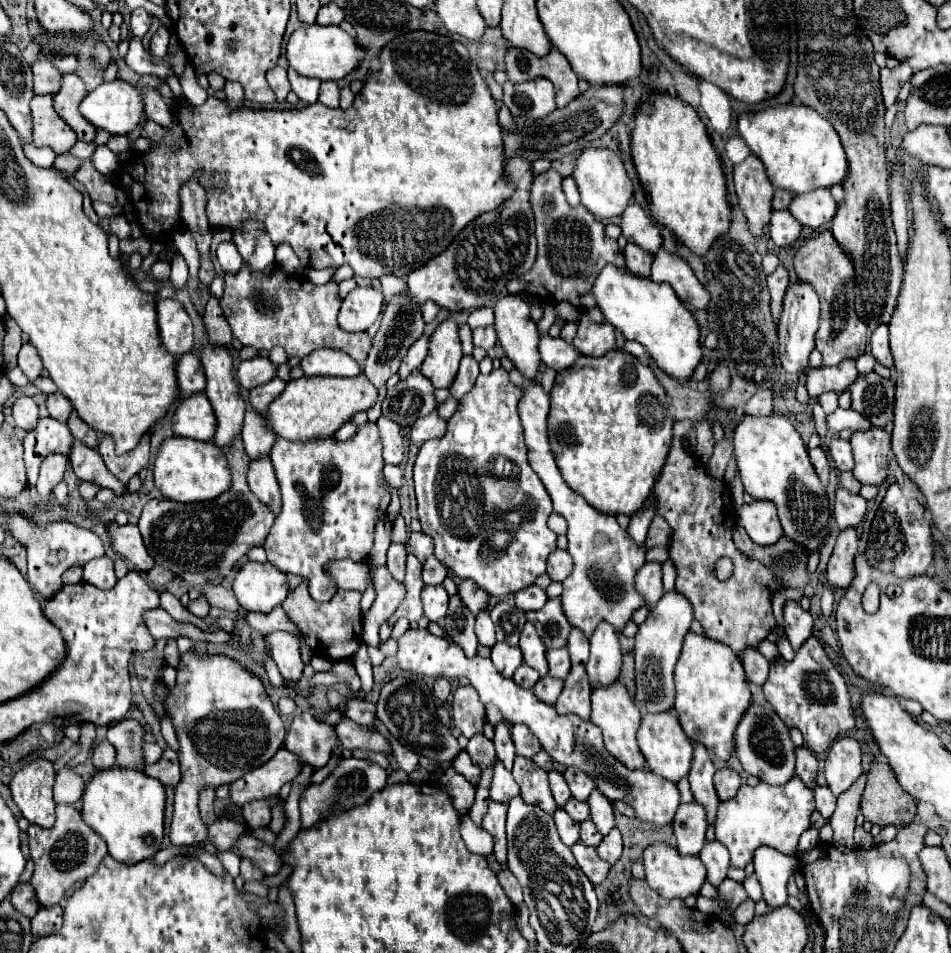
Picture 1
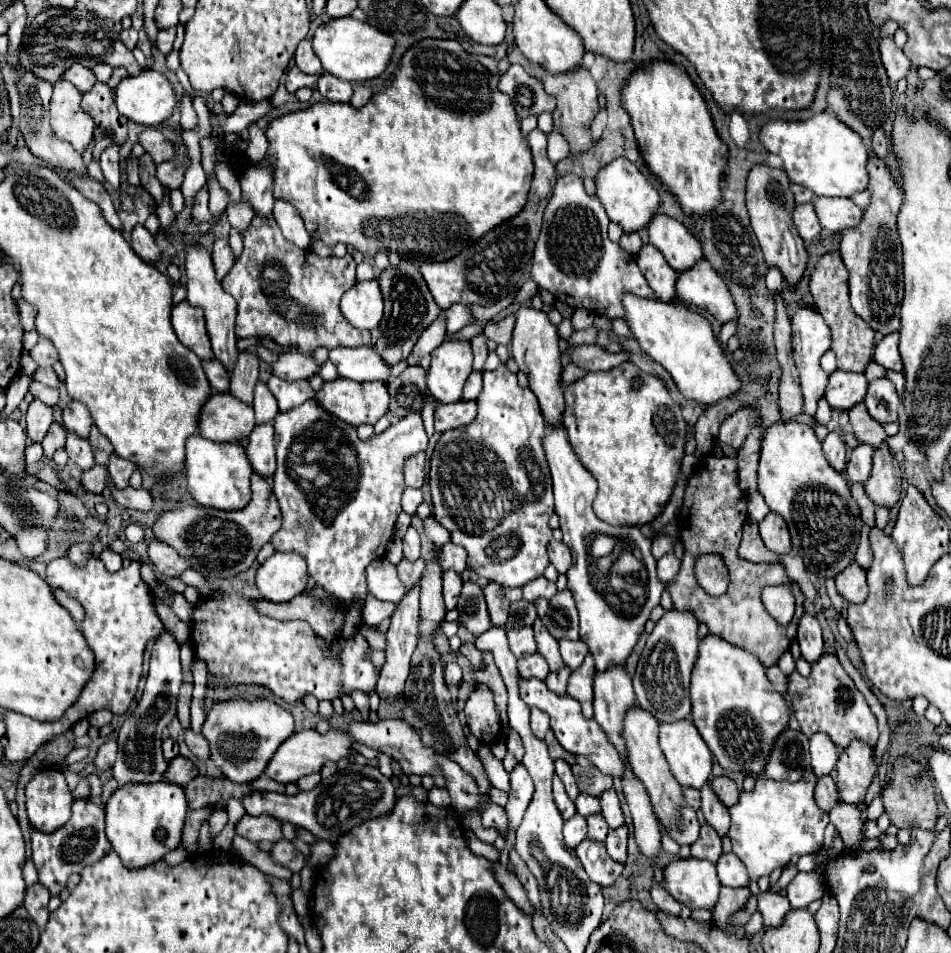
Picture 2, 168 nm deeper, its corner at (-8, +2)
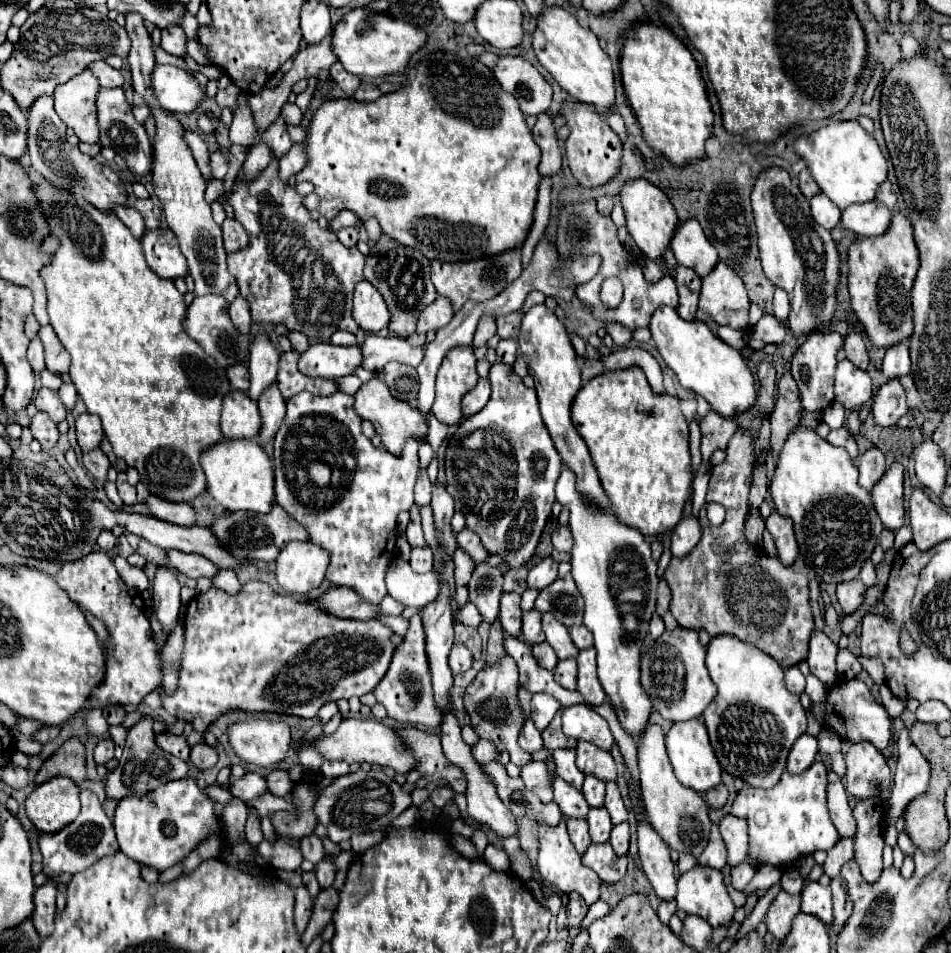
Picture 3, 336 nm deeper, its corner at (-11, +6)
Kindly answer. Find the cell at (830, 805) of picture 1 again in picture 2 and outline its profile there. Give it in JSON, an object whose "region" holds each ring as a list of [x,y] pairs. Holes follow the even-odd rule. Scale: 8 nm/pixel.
{"region":[[[842,800],[830,808],[830,822],[840,830],[844,842],[848,844],[848,850],[856,852],[860,834],[862,834],[862,820],[860,812],[852,804],[844,804]]]}

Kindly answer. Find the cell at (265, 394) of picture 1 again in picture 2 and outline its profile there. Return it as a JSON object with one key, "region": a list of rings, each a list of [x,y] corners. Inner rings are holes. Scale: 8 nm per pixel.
{"region":[[[270,376],[270,380],[266,382],[266,386],[274,394],[274,398],[278,400],[280,412],[288,412],[290,408],[300,406],[300,404],[304,404],[306,400],[310,400],[314,396],[308,380],[286,382],[286,380],[280,380],[276,376]]]}

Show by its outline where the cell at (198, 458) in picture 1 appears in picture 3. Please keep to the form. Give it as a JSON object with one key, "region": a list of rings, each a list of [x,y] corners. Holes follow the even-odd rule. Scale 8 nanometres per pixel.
{"region":[[[221,440],[201,456],[201,466],[207,476],[207,492],[229,512],[253,510],[267,514],[275,502],[273,466],[265,450],[255,440]]]}

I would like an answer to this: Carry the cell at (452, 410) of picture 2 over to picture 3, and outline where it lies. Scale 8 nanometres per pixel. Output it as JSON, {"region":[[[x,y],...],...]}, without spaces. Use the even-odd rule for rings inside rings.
{"region":[[[479,378],[479,384],[463,398],[463,414],[471,416],[479,412],[489,402],[489,394],[491,394],[489,378]]]}

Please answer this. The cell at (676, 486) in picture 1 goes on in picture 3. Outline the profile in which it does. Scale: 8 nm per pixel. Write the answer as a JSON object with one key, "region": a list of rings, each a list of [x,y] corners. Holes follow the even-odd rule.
{"region":[[[763,412],[749,426],[739,426],[725,448],[725,460],[711,468],[707,504],[723,504],[727,510],[725,522],[719,528],[711,526],[707,508],[703,506],[699,512],[703,528],[699,544],[685,558],[671,560],[663,578],[673,594],[669,610],[681,628],[705,630],[709,636],[731,634],[775,658],[781,668],[791,668],[807,658],[809,638],[815,630],[809,606],[809,570],[803,558],[787,568],[745,538],[749,488],[755,466],[755,438],[759,436],[761,420],[769,414],[771,412]],[[727,594],[739,596],[739,604],[729,604]]]}

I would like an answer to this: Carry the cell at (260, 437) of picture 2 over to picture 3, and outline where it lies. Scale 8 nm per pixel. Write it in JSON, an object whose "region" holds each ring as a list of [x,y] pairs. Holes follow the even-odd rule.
{"region":[[[271,384],[271,388],[267,388],[267,392],[263,392],[263,396],[259,396],[257,404],[259,404],[261,418],[263,418],[259,442],[261,442],[261,446],[265,446],[269,440],[273,440],[279,424],[285,418],[285,400],[283,400],[277,384]]]}

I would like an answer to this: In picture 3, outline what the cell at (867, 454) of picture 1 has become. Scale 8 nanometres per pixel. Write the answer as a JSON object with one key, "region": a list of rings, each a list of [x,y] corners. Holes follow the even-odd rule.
{"region":[[[891,464],[885,476],[875,484],[871,490],[875,510],[887,530],[899,530],[905,520],[905,506],[903,506],[903,466]]]}

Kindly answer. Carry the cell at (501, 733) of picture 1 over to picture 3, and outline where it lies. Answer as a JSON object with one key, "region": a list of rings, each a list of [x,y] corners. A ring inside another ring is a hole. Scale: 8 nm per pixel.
{"region":[[[531,720],[525,722],[523,730],[521,730],[521,736],[519,736],[519,746],[527,752],[537,752],[543,748],[543,738],[541,738],[541,732],[535,728],[535,724]]]}

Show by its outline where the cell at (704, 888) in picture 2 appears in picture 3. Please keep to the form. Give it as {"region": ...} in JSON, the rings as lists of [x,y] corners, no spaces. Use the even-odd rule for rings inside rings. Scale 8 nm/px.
{"region":[[[697,866],[685,872],[677,882],[677,908],[707,920],[713,928],[733,922],[735,904],[721,880],[721,872]]]}

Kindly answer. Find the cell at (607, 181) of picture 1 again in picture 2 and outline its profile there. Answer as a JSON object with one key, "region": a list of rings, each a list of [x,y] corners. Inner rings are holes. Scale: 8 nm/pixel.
{"region":[[[612,160],[612,164],[606,164],[594,178],[596,182],[596,198],[604,206],[608,218],[612,222],[618,222],[624,232],[636,232],[640,228],[646,228],[650,218],[654,216],[660,196],[654,190],[654,186],[640,174],[640,170],[630,160]]]}

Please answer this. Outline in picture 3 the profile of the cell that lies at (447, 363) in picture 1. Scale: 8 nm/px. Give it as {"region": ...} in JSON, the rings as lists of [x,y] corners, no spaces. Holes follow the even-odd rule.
{"region":[[[471,346],[453,348],[443,358],[437,374],[437,394],[431,406],[431,414],[447,426],[457,426],[463,420],[461,400],[475,388],[479,376],[475,372],[475,356]]]}

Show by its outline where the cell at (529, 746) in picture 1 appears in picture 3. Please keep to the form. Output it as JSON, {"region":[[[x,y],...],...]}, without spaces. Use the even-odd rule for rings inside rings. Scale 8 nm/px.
{"region":[[[533,694],[533,700],[531,700],[531,718],[535,722],[535,726],[539,730],[545,730],[545,726],[553,720],[555,712],[561,708],[559,700],[553,698],[551,694]]]}

